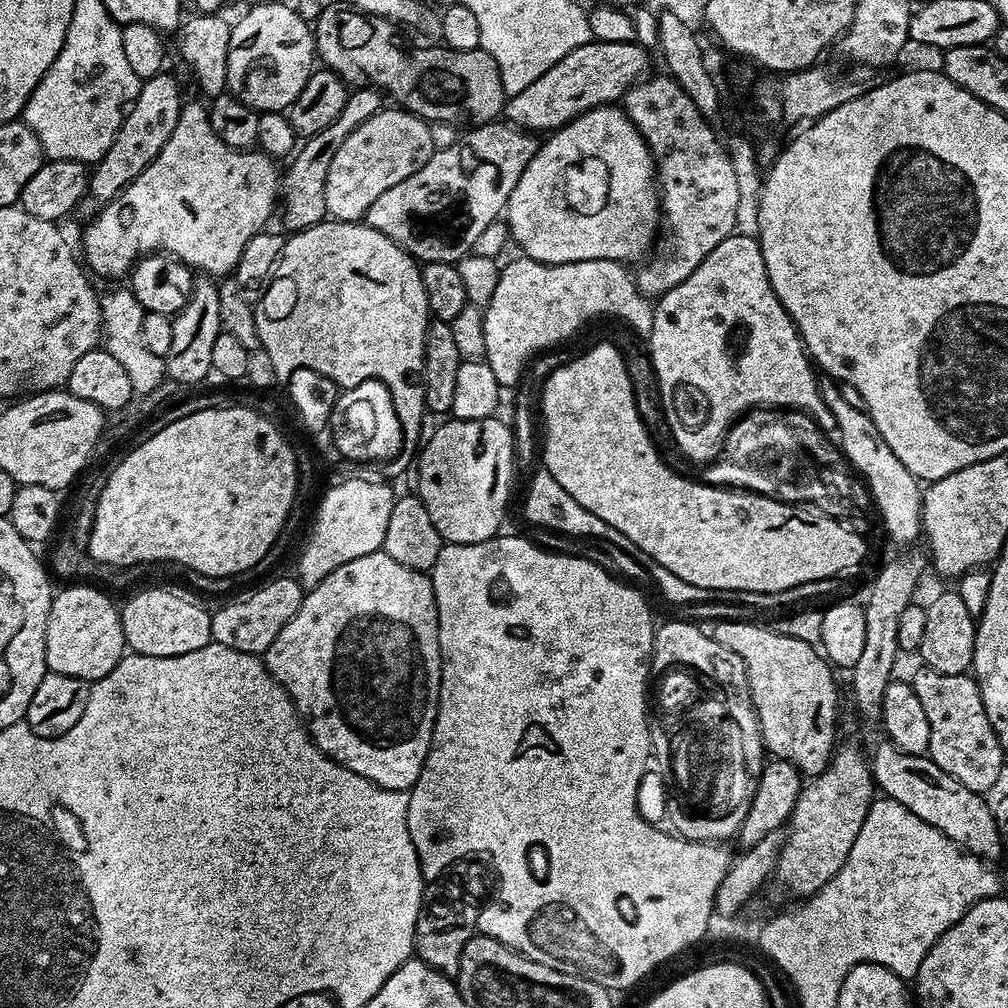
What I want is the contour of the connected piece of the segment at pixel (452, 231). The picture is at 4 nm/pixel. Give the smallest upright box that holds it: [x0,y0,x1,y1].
[366,122,538,265]

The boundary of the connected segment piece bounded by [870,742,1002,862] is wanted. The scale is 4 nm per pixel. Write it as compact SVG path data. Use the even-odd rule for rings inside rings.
M890 742L883 743L870 752L872 778L877 789L887 799L906 806L910 814L918 814L918 818L934 826L934 830L946 834L946 838L953 840L963 851L992 862L1002 847L993 805L987 804L981 793L962 786L958 778L946 774L946 770L934 763L931 756L906 754Z

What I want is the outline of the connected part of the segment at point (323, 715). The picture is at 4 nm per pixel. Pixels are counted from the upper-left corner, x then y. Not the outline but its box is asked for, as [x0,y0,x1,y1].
[262,552,440,792]

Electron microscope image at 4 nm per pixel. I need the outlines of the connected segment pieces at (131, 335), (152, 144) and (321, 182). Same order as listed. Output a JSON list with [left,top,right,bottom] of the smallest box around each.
[[100,287,165,396],[78,74,182,218],[282,86,382,230]]

